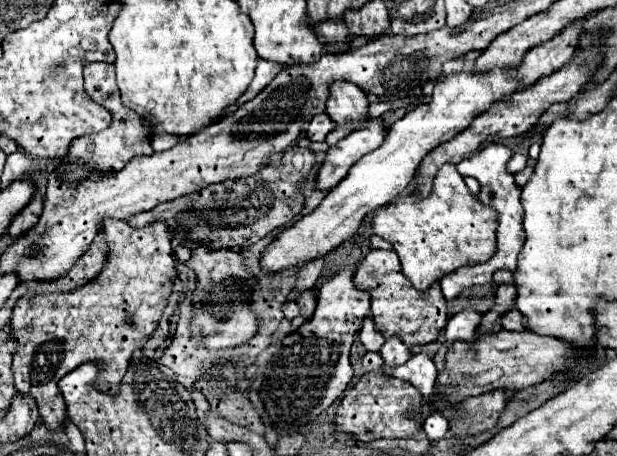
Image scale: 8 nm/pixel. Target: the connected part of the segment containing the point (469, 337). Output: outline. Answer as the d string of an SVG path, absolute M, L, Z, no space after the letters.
M467 307L461 313L453 315L447 325L445 325L445 343L439 349L439 353L435 355L435 365L437 369L441 369L443 361L445 361L445 353L449 349L449 345L453 341L465 341L465 343L473 343L477 337L477 325L481 323L481 313L477 313L475 309Z

